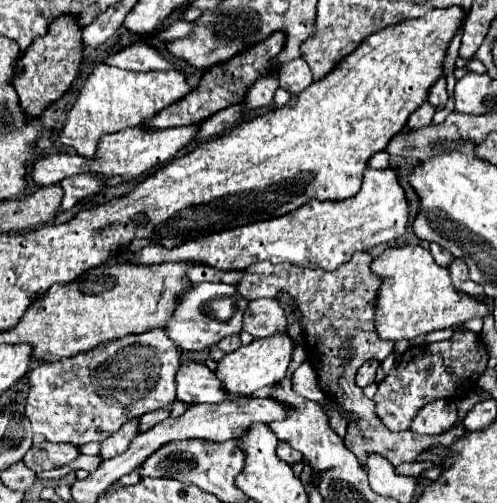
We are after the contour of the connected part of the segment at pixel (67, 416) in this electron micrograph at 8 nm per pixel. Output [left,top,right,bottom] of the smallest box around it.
[27,329,179,445]

